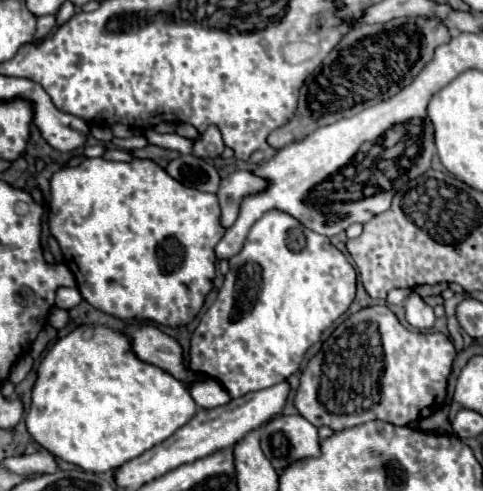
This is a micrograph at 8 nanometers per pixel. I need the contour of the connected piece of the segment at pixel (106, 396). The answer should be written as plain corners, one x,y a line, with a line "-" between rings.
80,325
66,337
60,337
42,359
32,387
32,405
26,415
26,427
32,439
52,455
86,471
104,473
166,441
196,413
196,409
188,389
176,377
156,365
140,361
130,351
126,335
102,325

